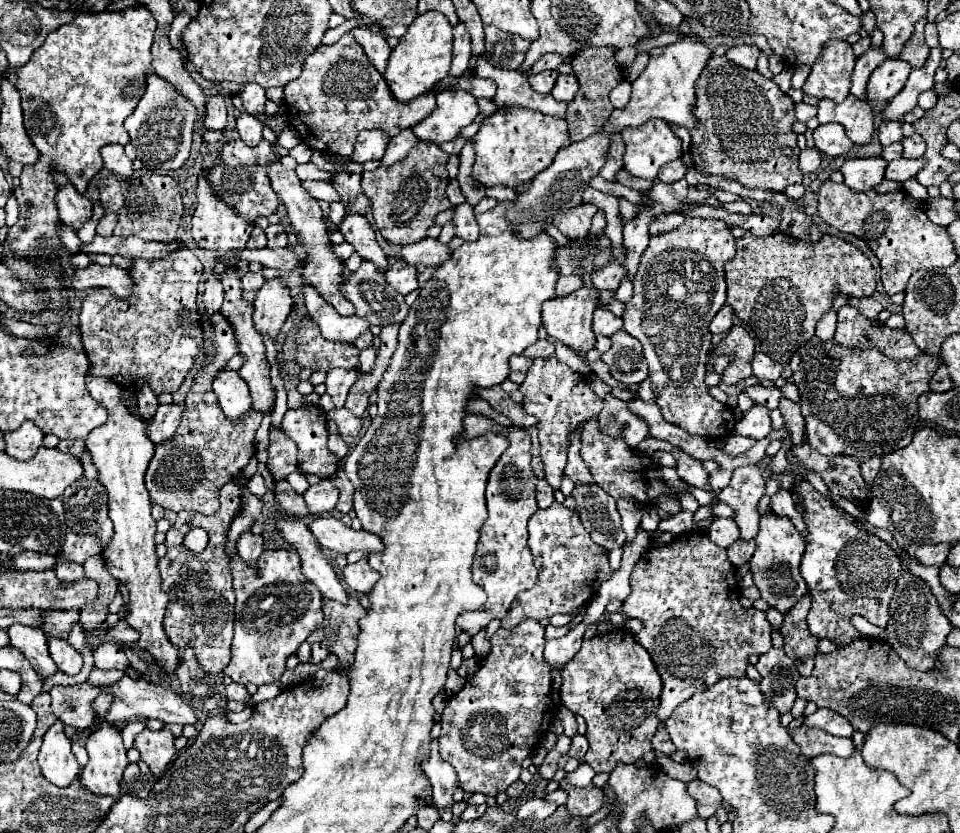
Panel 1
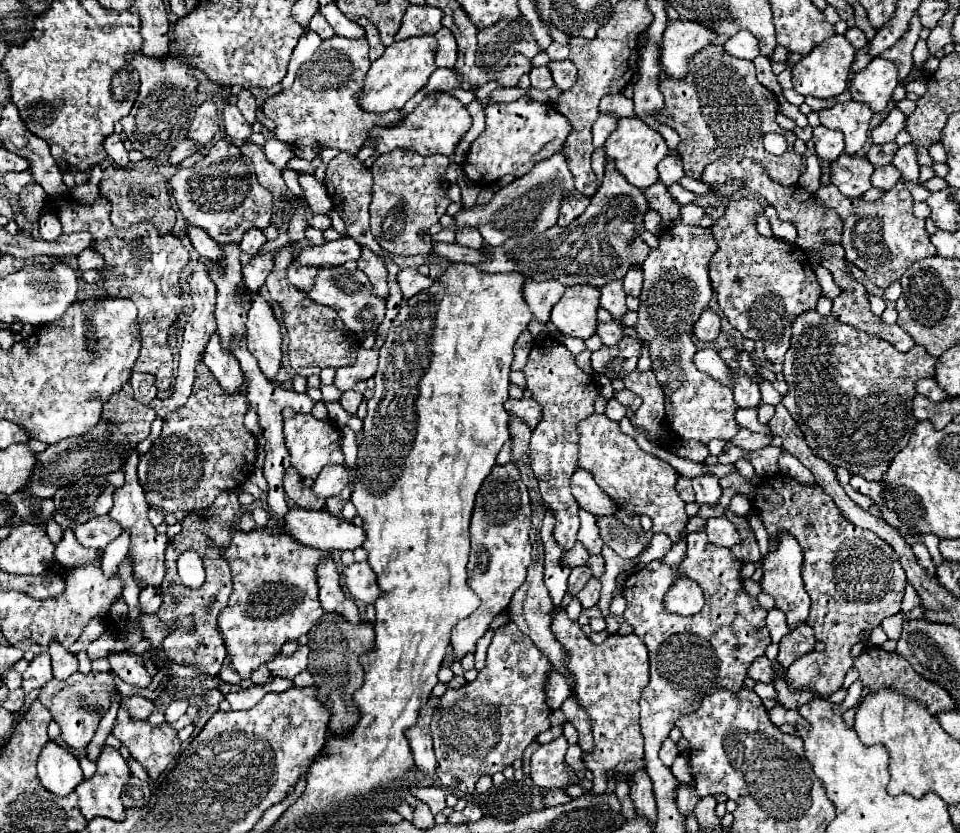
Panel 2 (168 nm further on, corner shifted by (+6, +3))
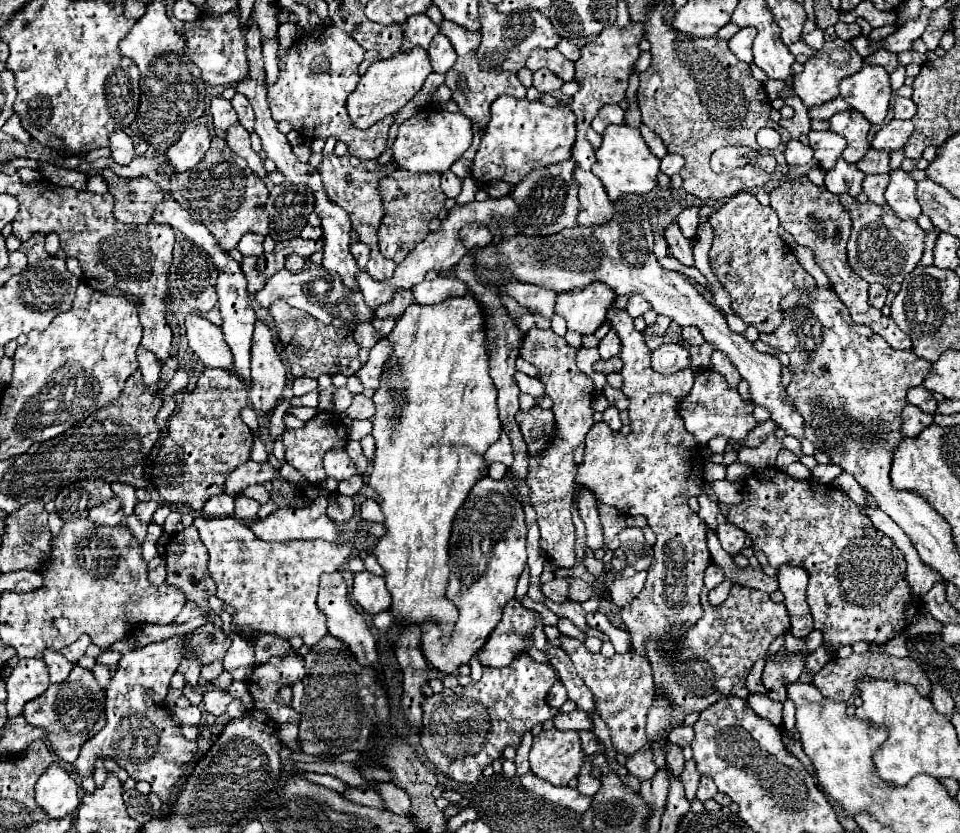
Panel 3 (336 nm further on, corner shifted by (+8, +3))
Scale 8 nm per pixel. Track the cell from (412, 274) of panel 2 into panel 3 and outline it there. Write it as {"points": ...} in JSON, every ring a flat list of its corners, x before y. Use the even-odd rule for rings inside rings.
{"points":[[435,277,433,281,421,281,419,285,415,285,415,289,411,289,411,293,415,295,417,303,433,305,449,297,461,297,465,295,465,289,467,285,457,277]]}

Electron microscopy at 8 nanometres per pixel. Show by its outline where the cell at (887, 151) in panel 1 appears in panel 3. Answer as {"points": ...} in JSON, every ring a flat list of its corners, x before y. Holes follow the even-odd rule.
{"points":[[867,149,865,157,857,163,863,173,889,173,889,153]]}

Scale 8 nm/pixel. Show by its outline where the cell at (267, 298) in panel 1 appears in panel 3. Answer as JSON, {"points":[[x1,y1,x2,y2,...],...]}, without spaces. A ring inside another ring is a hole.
{"points":[[265,321,255,323,251,345,251,391,253,409,271,411,285,387,287,371,275,349,271,327]]}

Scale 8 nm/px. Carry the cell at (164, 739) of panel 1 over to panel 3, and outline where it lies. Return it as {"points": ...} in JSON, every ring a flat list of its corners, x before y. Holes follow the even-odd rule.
{"points":[[171,637,161,643,151,643,141,649,125,653,117,671,105,689,105,713,107,725,89,741,85,741,75,769,87,777,99,757,113,757,135,781,147,781,161,801,173,801,181,783,187,779,197,759,197,741,187,741,177,727,165,705,169,681,177,671,183,655,179,651,183,637]]}

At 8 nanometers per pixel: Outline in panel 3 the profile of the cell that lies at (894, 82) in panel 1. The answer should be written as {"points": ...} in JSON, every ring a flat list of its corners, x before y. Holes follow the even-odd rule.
{"points":[[863,65,861,71,841,81,841,97,871,123,883,123,891,93,889,73,881,65]]}

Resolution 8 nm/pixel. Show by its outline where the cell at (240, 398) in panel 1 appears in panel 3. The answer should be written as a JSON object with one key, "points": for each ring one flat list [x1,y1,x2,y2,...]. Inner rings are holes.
{"points":[[191,313,187,317,185,327,187,327,189,347,205,367,215,367,225,371,231,369,231,349,227,349,223,333,217,325,213,325,205,317,197,317,197,313]]}

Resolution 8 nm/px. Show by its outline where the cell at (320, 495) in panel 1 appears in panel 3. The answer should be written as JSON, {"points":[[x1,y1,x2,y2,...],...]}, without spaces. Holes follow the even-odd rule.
{"points":[[345,449,329,451,327,457,323,457,323,461,325,461,327,477,331,477,335,481,345,481,355,473,355,465,349,459,349,455,345,453]]}

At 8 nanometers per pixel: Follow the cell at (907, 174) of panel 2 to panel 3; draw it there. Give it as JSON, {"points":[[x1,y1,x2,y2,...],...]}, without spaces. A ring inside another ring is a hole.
{"points":[[901,167,891,169,889,177,891,179,889,179,889,185,887,185,887,191,885,191,887,205,901,219,917,219,919,213,921,213,921,207,919,207,917,197,915,197,917,181,907,171,903,171]]}

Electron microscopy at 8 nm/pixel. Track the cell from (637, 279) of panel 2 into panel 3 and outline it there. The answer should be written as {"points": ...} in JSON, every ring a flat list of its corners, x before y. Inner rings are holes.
{"points":[[631,293,631,297,629,297,625,309,627,309,627,313,629,313,631,317,639,317,639,315,643,315,645,311,649,311,651,305,645,301,643,295,639,295,639,293]]}

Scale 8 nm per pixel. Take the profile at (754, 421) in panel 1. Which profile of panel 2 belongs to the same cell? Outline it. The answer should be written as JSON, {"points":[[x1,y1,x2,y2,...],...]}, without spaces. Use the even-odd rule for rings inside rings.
{"points":[[731,369,731,375,735,381,733,385,733,397,735,397,735,403,739,407,757,407,761,403,761,393,759,393,759,385,755,381,751,381,747,375,743,373,737,373]]}

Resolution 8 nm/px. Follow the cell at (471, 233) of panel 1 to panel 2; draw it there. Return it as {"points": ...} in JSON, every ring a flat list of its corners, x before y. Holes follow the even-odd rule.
{"points":[[461,229,461,231,457,231,457,243,465,245,465,247,481,249,483,247,483,237,477,229]]}

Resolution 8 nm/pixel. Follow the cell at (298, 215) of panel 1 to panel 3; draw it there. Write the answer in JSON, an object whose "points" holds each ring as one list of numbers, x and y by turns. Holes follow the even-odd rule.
{"points":[[237,123,237,125,231,125,231,129,227,129,227,145,231,147,233,153,237,153,239,157,243,157,249,165,249,169,261,179,261,181,267,181,267,171,263,167,263,161,259,159,259,155,251,149,251,143,249,143,249,133]]}

